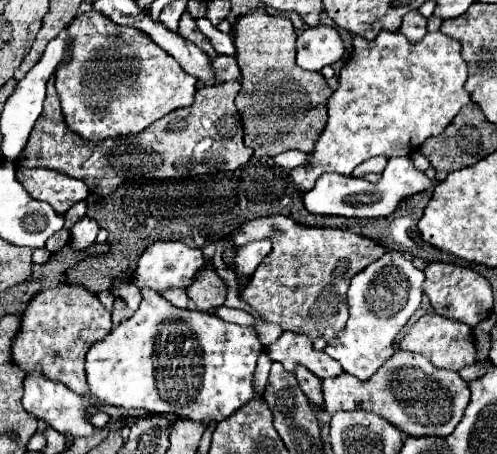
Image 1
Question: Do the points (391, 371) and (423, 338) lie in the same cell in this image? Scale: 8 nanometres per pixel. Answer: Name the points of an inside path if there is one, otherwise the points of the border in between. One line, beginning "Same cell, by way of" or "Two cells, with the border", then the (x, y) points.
Two cells, with the border (397, 350), (421, 354), (424, 358), (427, 358), (434, 366), (436, 366), (436, 368), (445, 368), (446, 370), (453, 370), (454, 372), (458, 371)

